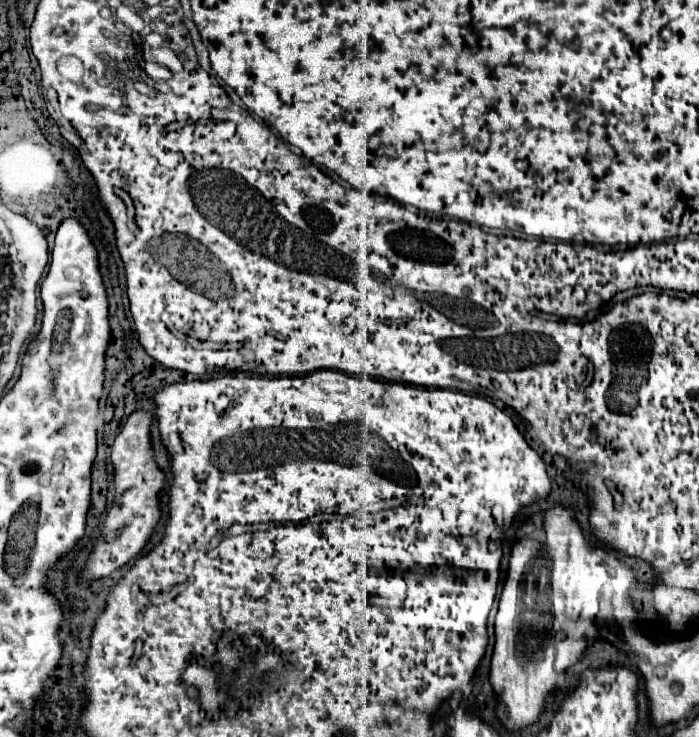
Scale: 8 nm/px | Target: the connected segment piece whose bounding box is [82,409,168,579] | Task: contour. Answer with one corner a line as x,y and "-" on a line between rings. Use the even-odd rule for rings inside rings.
136,409
128,419
120,435
112,445
112,463
116,473
116,499
104,521
104,531
98,537
88,565
82,573
84,579
98,579
114,573
116,569
130,563
142,553
152,533
156,531
162,511
160,493
168,483
166,473
156,465
154,447
150,439
150,427
154,425
154,415
148,409

